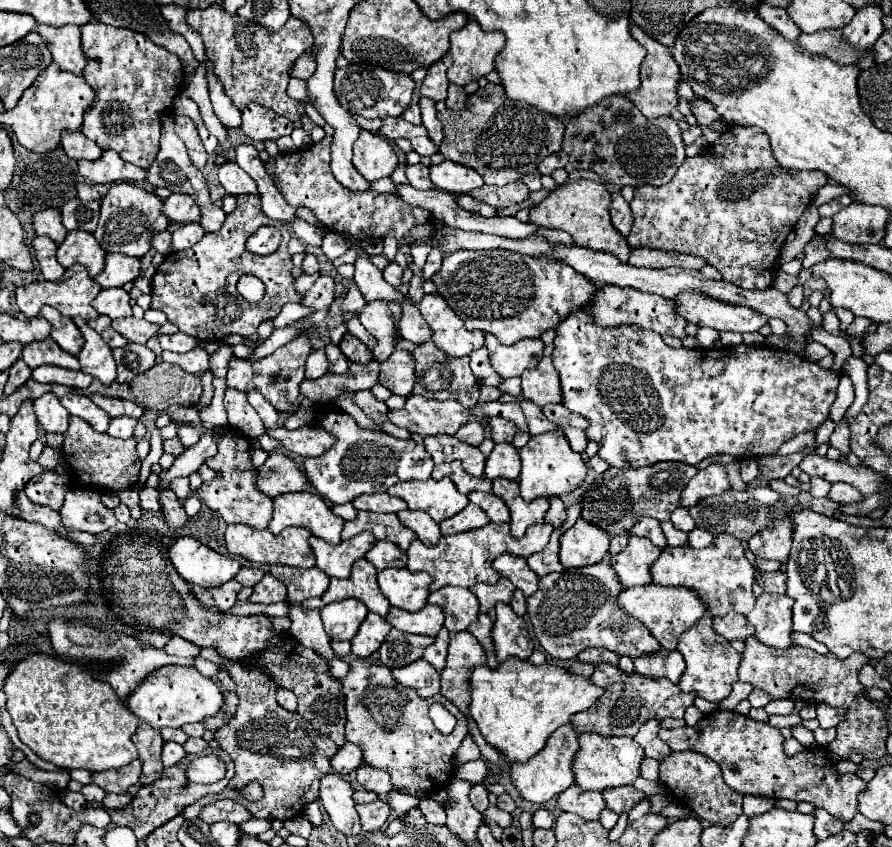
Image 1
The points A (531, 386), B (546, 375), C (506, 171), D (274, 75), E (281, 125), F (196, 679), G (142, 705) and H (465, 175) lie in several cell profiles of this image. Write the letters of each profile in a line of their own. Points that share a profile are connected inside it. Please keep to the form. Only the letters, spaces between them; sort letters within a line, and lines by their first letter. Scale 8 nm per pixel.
A B
C
D
E
F G
H

